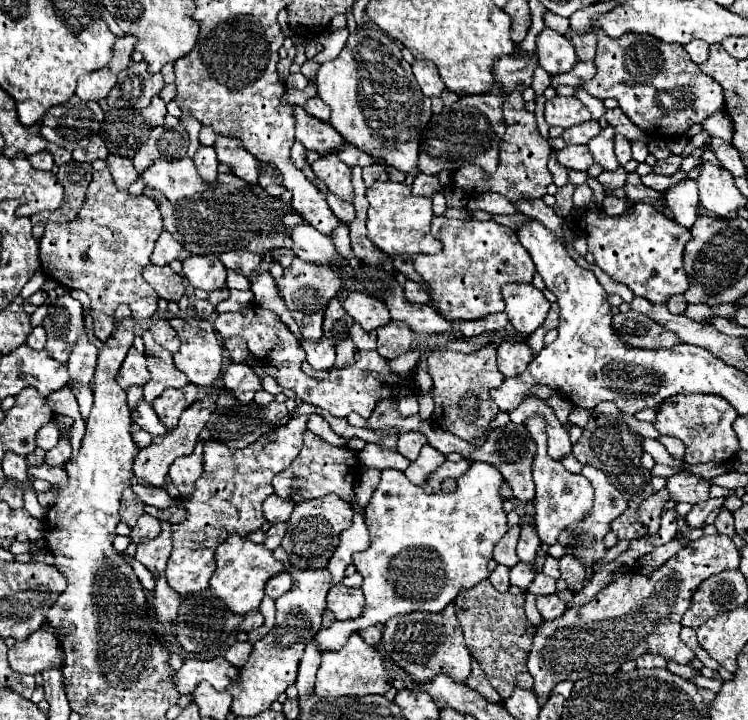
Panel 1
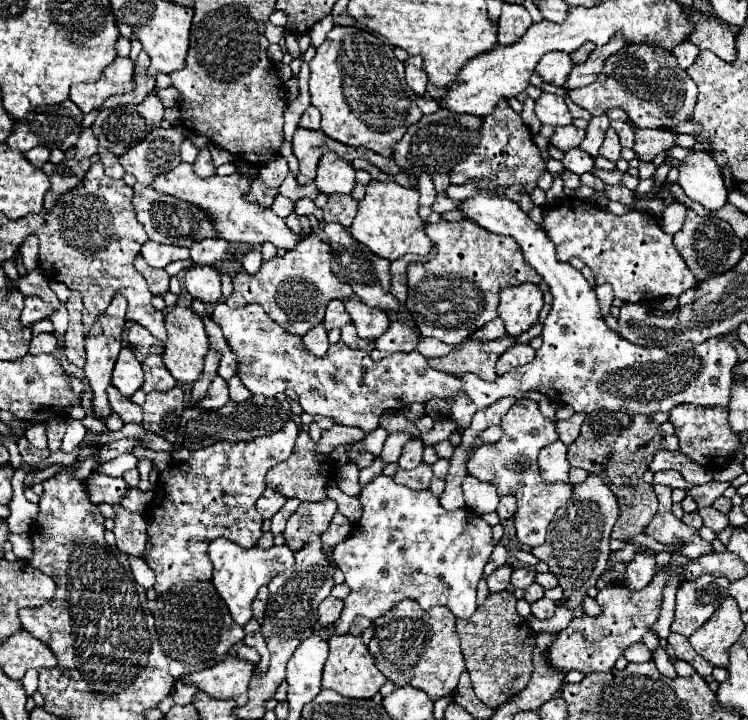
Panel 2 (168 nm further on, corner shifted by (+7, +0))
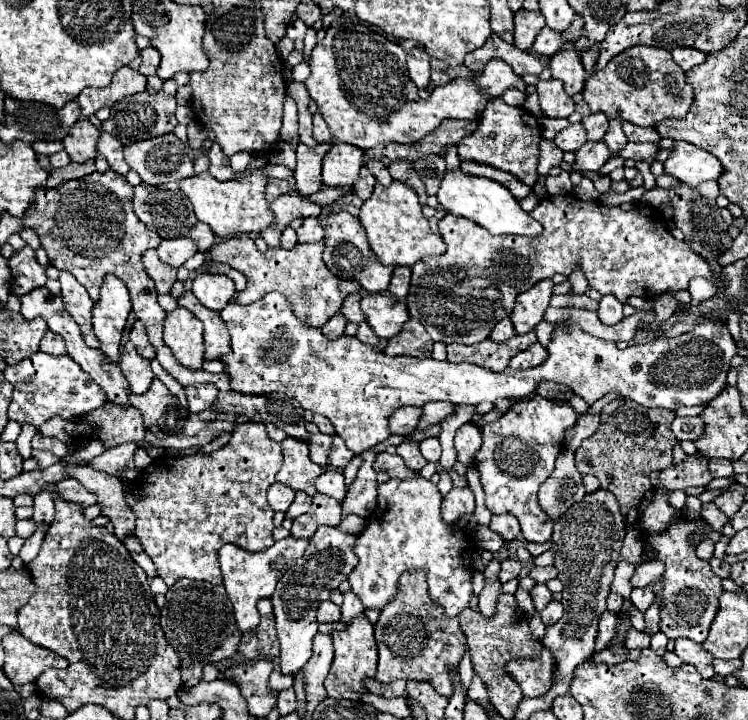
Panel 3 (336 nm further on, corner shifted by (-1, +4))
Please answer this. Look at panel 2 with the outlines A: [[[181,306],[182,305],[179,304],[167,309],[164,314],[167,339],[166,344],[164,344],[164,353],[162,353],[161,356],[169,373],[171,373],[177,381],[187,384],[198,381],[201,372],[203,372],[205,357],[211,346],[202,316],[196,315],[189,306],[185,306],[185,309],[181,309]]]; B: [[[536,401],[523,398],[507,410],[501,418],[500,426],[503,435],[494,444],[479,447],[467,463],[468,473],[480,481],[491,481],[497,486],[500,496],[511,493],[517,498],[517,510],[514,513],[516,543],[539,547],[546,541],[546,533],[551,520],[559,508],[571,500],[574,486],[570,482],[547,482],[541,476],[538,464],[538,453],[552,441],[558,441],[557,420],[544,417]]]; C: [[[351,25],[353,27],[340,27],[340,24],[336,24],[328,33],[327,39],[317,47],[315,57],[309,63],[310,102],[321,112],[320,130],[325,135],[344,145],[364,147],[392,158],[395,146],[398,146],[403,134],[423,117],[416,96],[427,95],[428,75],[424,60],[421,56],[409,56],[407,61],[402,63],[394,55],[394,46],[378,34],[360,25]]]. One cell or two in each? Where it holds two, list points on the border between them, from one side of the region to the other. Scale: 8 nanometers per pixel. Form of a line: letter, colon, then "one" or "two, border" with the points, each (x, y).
A: one
B: one
C: two, border (404, 63), (403, 74), (405, 80), (416, 95)

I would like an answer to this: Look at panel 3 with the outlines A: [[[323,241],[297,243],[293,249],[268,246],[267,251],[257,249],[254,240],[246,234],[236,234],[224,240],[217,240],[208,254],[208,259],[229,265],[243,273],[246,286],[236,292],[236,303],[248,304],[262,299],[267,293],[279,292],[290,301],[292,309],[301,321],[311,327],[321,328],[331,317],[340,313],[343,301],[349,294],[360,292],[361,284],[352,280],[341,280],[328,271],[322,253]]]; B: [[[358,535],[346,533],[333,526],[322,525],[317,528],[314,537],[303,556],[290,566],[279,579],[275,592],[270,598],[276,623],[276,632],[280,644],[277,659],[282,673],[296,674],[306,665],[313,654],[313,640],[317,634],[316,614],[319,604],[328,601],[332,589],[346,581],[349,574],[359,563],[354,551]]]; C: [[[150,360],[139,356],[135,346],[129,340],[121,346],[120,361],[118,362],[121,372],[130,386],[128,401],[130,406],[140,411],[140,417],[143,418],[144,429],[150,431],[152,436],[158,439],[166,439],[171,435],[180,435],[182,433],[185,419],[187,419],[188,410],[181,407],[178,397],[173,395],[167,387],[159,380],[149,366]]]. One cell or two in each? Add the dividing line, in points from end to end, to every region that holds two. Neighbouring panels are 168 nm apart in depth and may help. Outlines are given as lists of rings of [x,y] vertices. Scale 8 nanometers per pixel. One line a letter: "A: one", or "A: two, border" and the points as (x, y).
A: one
B: one
C: two, border (155, 377), (144, 392), (140, 394), (130, 393)

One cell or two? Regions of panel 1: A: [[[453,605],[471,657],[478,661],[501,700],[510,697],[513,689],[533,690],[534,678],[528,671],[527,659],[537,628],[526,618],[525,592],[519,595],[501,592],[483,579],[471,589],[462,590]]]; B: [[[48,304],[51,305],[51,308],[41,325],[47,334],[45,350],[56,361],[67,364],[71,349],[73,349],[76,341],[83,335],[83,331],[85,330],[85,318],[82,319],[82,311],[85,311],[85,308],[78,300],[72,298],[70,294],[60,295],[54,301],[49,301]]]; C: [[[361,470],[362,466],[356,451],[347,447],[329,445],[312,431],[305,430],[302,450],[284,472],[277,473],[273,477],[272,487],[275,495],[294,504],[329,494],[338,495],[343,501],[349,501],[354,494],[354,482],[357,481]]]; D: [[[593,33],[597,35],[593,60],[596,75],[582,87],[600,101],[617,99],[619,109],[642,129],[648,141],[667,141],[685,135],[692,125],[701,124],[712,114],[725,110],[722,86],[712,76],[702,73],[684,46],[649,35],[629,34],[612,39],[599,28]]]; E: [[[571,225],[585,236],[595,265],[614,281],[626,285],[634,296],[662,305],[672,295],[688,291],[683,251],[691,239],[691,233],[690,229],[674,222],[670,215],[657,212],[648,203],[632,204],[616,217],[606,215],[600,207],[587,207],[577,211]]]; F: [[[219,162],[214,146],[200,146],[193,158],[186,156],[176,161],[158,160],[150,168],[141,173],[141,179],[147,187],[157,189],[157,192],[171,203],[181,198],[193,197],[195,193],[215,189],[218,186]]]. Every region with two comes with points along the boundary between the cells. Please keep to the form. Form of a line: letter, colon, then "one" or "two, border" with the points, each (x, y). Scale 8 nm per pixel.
A: one
B: one
C: one
D: one
E: one
F: two, border (193, 158), (194, 166), (203, 180), (208, 182), (216, 180)

